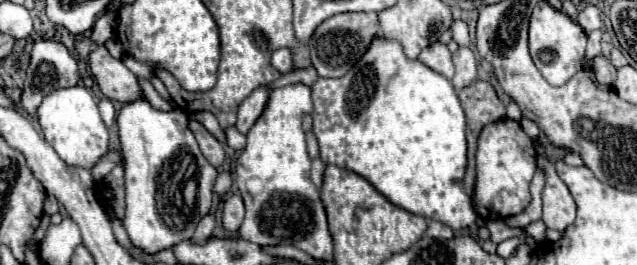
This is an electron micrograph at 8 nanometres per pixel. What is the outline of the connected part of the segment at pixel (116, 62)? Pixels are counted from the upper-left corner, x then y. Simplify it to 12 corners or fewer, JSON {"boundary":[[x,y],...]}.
{"boundary":[[106,47],[88,63],[100,91],[110,101],[144,97],[138,77]]}

